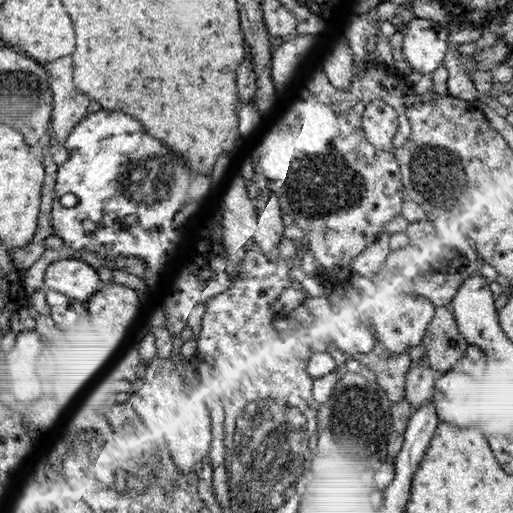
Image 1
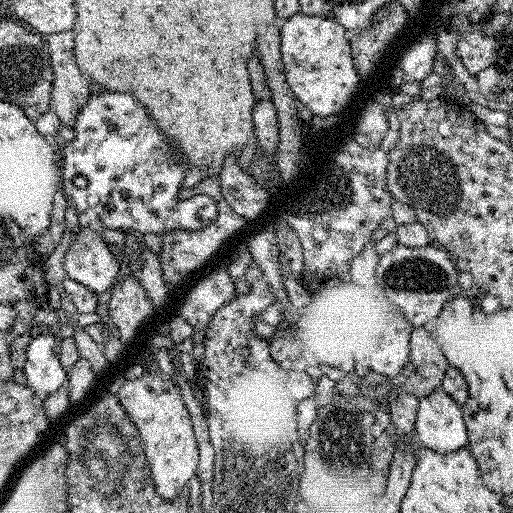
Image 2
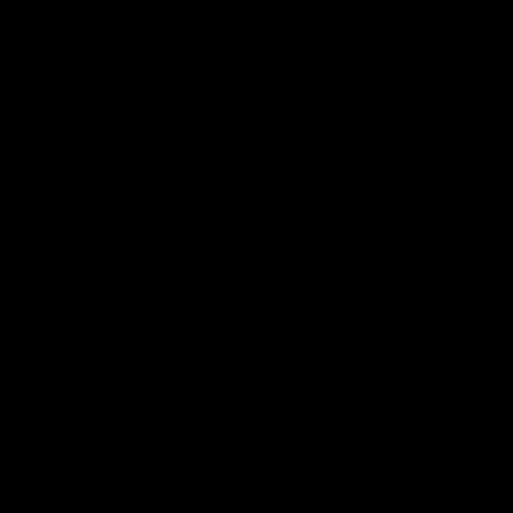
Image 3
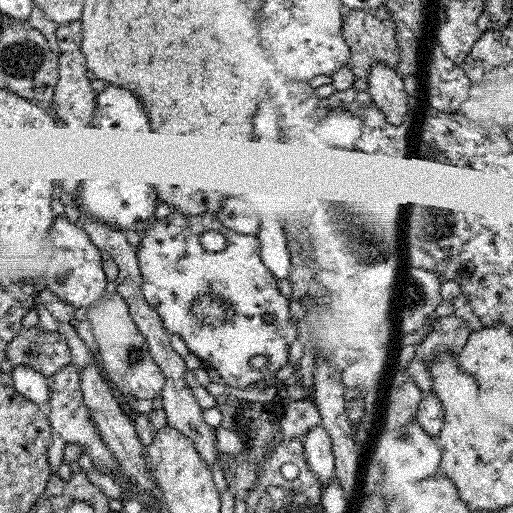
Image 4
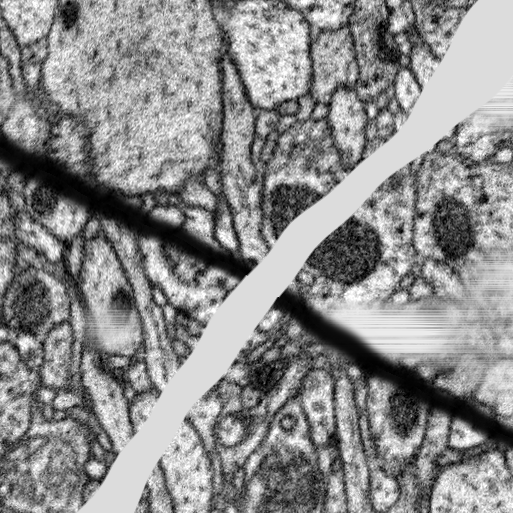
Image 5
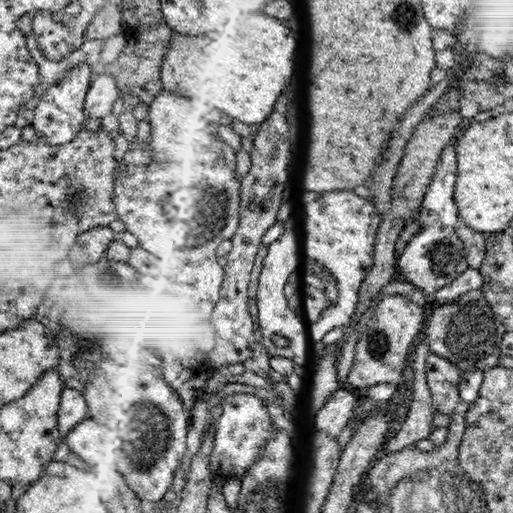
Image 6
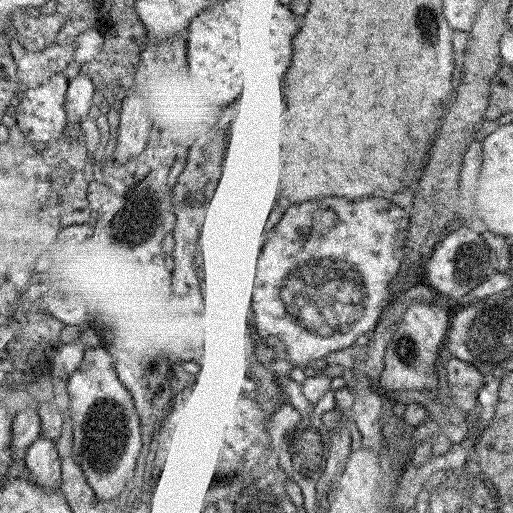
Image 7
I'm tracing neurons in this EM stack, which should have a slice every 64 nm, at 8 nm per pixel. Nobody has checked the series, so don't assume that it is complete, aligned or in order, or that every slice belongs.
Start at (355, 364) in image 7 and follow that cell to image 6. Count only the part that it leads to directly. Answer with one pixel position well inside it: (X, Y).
(346, 347)

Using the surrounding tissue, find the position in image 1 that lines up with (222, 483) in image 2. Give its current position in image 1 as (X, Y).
(234, 465)

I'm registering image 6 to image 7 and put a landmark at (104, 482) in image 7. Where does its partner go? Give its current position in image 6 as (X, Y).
(146, 484)

